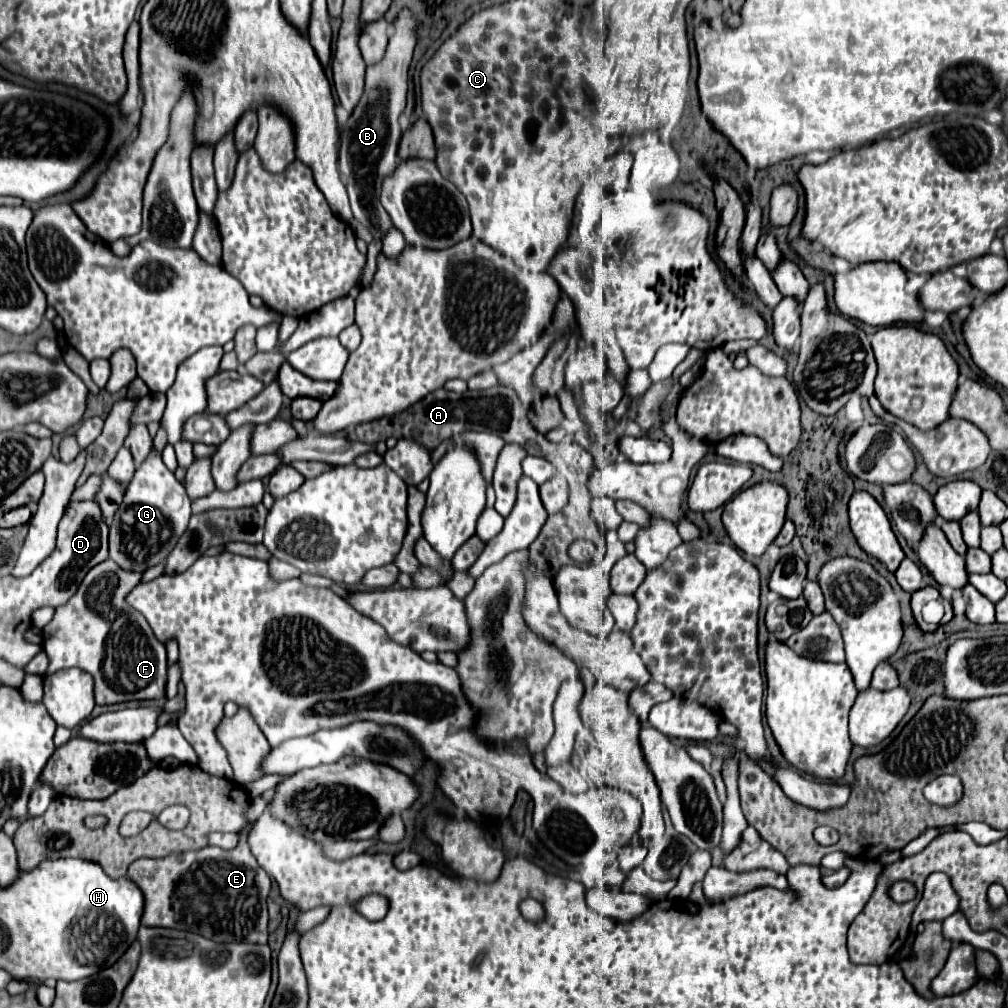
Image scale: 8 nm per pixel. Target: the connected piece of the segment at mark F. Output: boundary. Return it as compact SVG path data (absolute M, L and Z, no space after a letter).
M112 559L88 571L76 595L72 595L64 607L56 607L52 621L42 629L42 647L50 657L46 675L66 667L88 671L96 683L96 705L166 697L166 647L156 639L144 615L126 603L128 591L132 591L140 579L142 573L124 571L116 567Z

